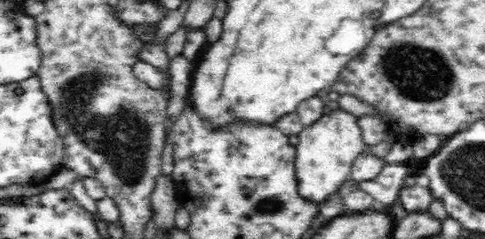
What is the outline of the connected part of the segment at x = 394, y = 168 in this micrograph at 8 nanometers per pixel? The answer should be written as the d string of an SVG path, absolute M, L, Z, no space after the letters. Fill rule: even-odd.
M406 164L384 165L372 180L356 183L353 190L362 194L372 195L380 206L389 208L395 203L397 195L404 188L406 176L410 176Z

